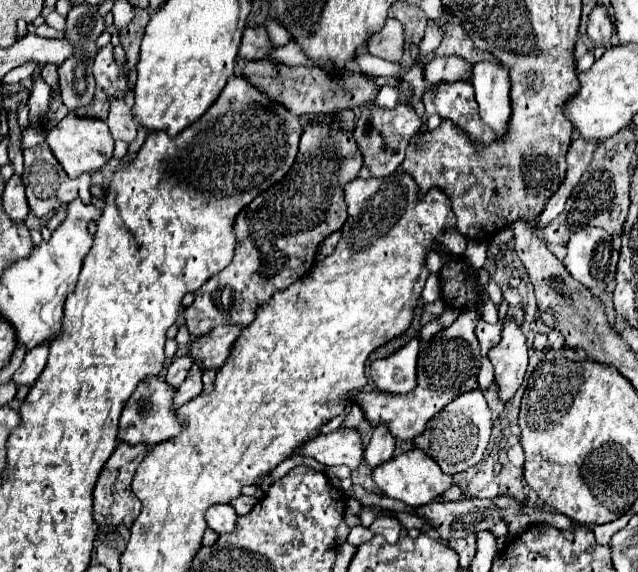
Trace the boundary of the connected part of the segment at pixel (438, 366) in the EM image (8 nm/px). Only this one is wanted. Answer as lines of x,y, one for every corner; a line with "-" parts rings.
485,292
481,294
479,308
477,310
465,310
459,314
459,318
447,326
439,336
433,336
427,346
419,352
417,362
417,386
403,394
403,396
391,396
389,392
359,392
351,400
361,404
365,418
371,424
387,422
391,434
395,438
413,440
425,432
427,422
443,410
451,400
455,400
461,394
467,394
477,388
477,372
479,372
479,340
475,336
475,322
481,318
481,306
485,302

